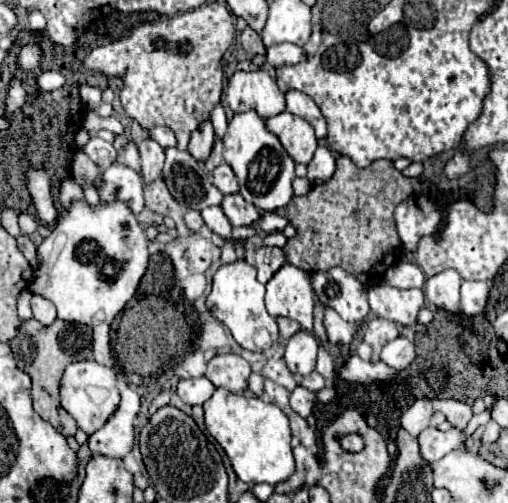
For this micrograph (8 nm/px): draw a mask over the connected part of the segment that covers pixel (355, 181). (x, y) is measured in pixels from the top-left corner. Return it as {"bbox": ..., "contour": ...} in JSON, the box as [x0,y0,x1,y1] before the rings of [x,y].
{"bbox":[277,156,435,286],"contour":[[[339,156],[337,170],[327,182],[313,186],[305,196],[293,196],[285,208],[277,210],[277,214],[287,218],[297,230],[297,236],[287,240],[283,248],[287,262],[309,274],[339,266],[355,274],[365,286],[371,286],[375,284],[369,282],[373,270],[379,268],[381,280],[385,270],[393,266],[403,252],[393,220],[395,208],[411,194],[431,192],[435,192],[433,182],[405,178],[391,160],[377,160],[369,168],[359,168],[351,158]]]}

